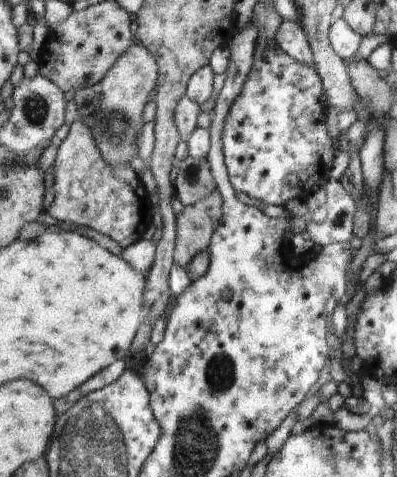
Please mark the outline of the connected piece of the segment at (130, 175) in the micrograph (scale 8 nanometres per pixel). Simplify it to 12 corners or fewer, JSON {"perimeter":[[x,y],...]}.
{"perimeter":[[83,118],[54,162],[52,218],[127,249],[153,223],[131,165],[108,165]]}

